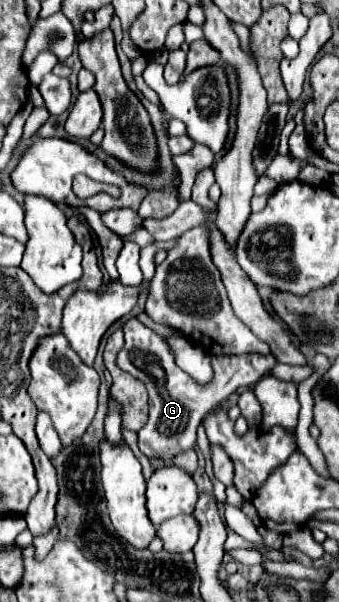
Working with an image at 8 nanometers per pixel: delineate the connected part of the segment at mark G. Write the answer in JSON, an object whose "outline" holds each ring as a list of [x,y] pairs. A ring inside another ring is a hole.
{"outline":[[[127,319],[123,323],[125,331],[125,347],[117,357],[117,365],[145,383],[149,391],[149,421],[137,433],[139,435],[139,451],[147,459],[159,459],[165,467],[173,465],[173,457],[185,449],[195,445],[195,431],[201,425],[203,417],[215,409],[223,399],[227,399],[239,387],[255,385],[275,363],[273,355],[229,355],[229,357],[213,357],[213,379],[205,385],[193,381],[181,367],[175,363],[171,347],[167,341],[139,323],[137,319]]]}

